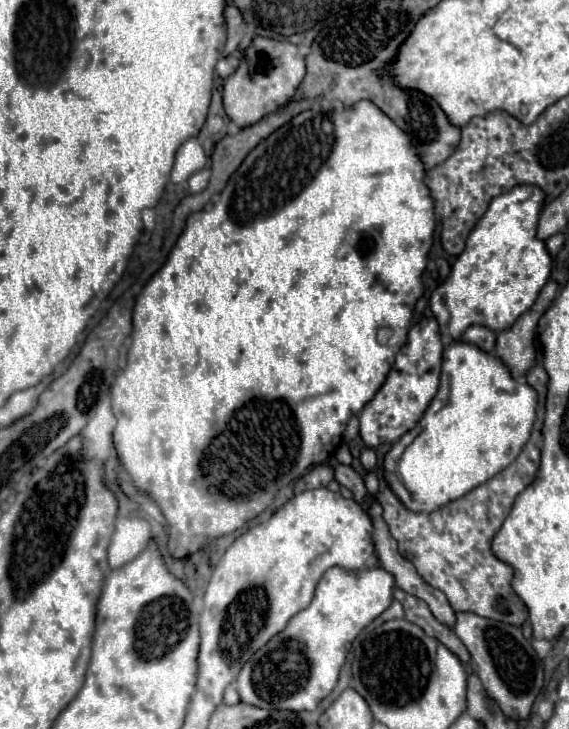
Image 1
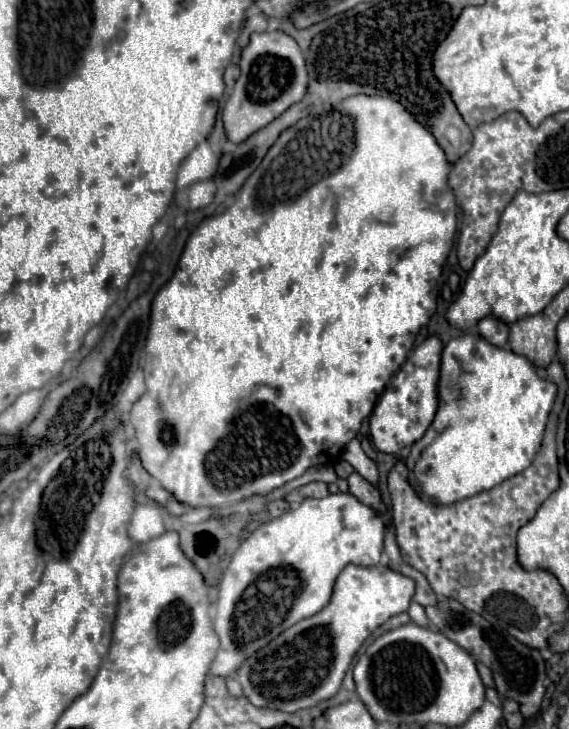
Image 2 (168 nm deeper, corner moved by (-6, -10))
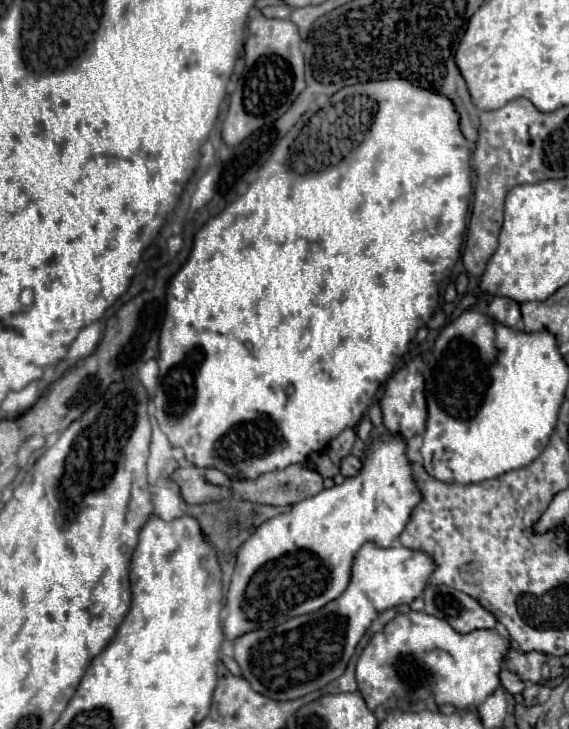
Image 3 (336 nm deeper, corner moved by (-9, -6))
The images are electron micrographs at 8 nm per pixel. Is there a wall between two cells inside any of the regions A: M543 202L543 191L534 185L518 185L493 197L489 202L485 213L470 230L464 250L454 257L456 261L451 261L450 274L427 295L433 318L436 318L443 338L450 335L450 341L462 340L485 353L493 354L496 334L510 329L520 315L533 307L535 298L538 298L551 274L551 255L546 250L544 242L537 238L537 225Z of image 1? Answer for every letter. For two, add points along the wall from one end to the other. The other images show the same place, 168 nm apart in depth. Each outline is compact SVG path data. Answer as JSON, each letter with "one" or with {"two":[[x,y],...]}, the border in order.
{"A":{"two":[[495,334],[485,325],[472,324],[459,337],[460,339]]}}

